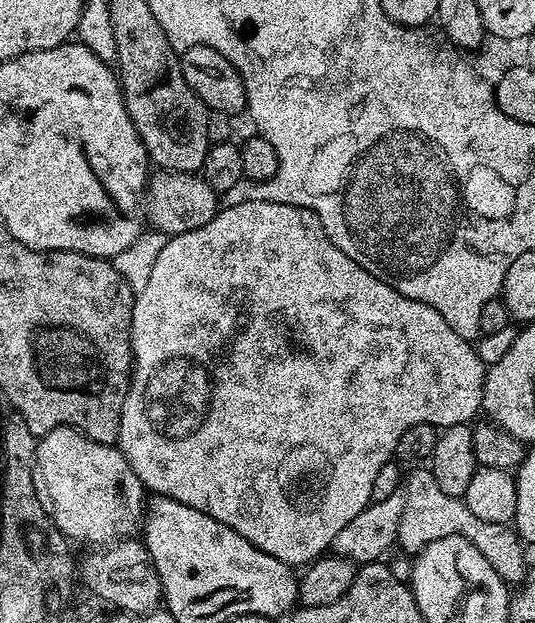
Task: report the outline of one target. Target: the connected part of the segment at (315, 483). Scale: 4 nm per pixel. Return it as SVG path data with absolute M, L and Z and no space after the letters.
M275 202L223 205L204 228L163 241L160 256L152 264L152 276L148 276L148 284L137 291L134 300L130 348L133 366L130 391L124 400L116 445L143 487L151 495L180 500L180 504L188 504L188 508L196 508L220 520L220 524L228 524L244 540L292 568L305 568L323 557L333 547L337 534L370 505L376 472L391 462L396 440L412 424L427 422L439 428L467 424L474 413L482 410L482 389L488 369L477 352L472 352L471 343L456 336L436 308L428 308L428 304L420 304L396 292L384 280L364 272L356 260L344 256L332 244L324 232L324 224L308 208Z

